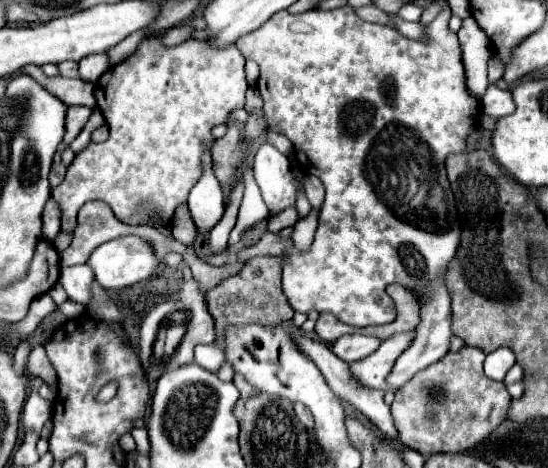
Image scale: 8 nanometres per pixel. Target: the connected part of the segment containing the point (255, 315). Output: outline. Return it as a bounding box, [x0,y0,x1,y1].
[205,255,295,343]

